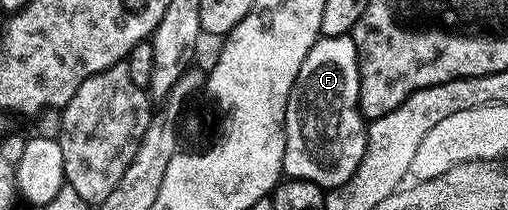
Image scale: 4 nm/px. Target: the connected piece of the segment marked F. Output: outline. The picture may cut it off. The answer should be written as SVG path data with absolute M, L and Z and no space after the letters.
M352 35L321 36L311 46L307 58L303 58L303 66L299 66L299 74L293 83L285 111L283 172L286 177L315 182L326 190L343 186L352 178L366 146L369 145L367 120L357 107L360 81L357 51Z

